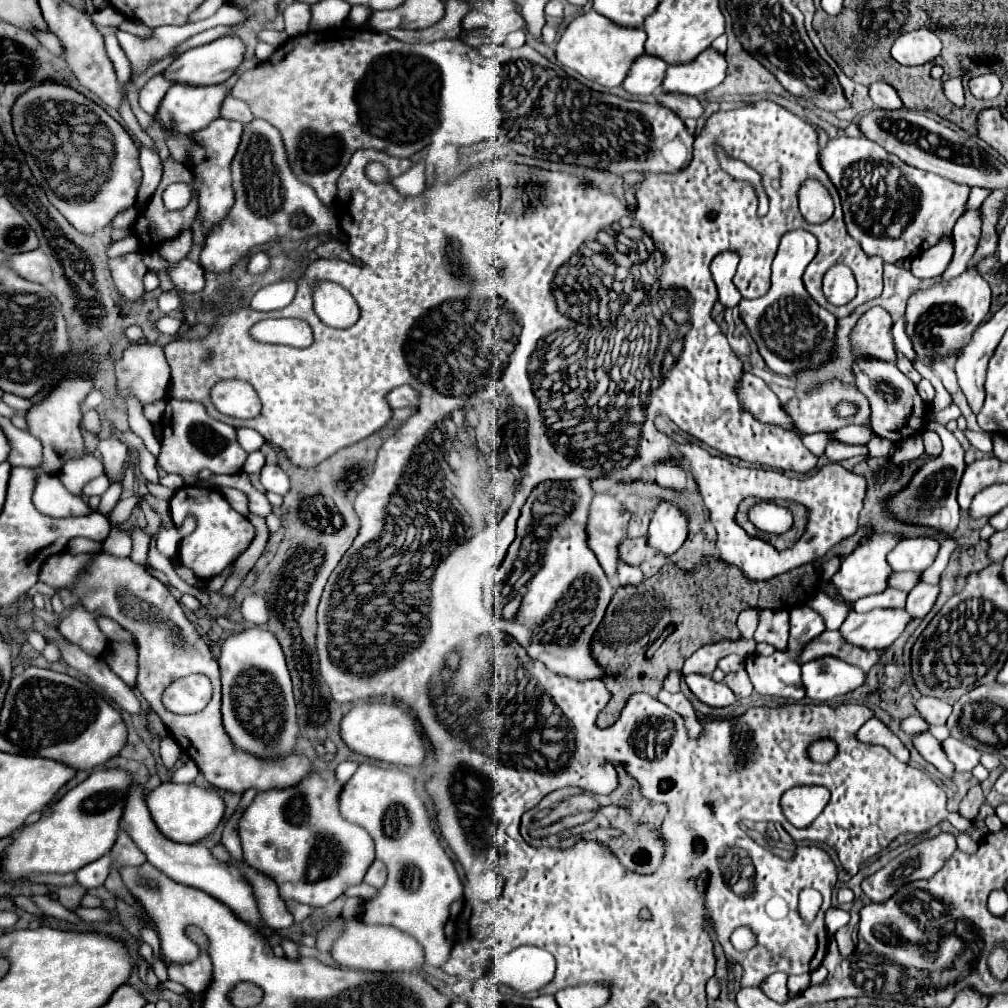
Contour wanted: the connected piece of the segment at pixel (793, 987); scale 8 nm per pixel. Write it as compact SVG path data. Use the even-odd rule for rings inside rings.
M801 974L801 976L789 976L789 982L787 982L787 988L789 992L797 994L797 992L803 992L811 982L811 976L809 974Z

